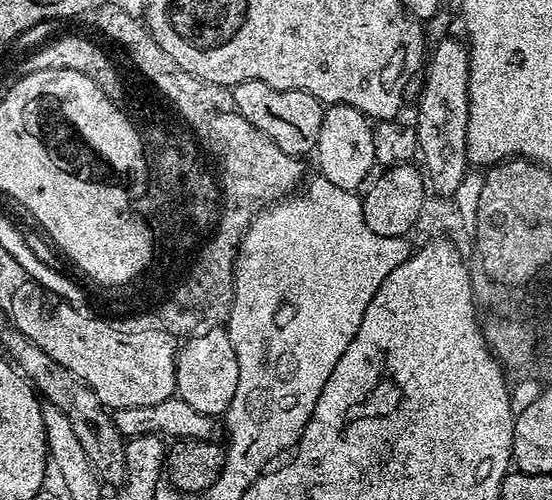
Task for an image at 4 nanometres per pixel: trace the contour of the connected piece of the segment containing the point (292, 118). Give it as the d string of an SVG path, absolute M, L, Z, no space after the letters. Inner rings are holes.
M247 80L232 87L234 107L259 132L263 132L283 152L293 158L312 155L317 148L319 130L323 124L323 103L302 90L276 90L259 80Z

